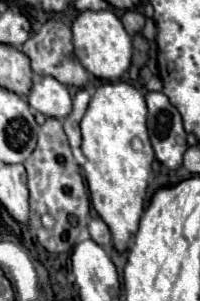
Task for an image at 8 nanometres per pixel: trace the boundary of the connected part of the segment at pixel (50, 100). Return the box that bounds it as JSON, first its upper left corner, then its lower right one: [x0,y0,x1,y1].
[27,77,73,119]

